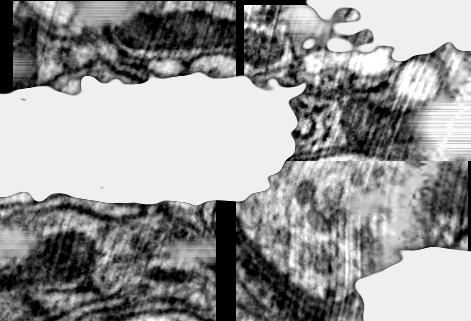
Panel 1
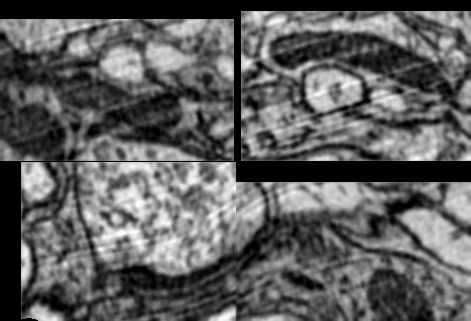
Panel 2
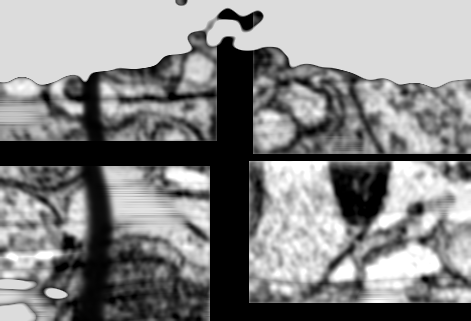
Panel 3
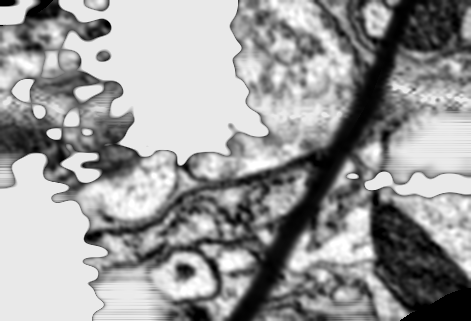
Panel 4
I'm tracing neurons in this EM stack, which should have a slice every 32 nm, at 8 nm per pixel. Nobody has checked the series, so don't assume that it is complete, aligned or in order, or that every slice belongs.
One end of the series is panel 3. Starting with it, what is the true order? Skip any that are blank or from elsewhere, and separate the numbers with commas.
3, 4, 2, 1

